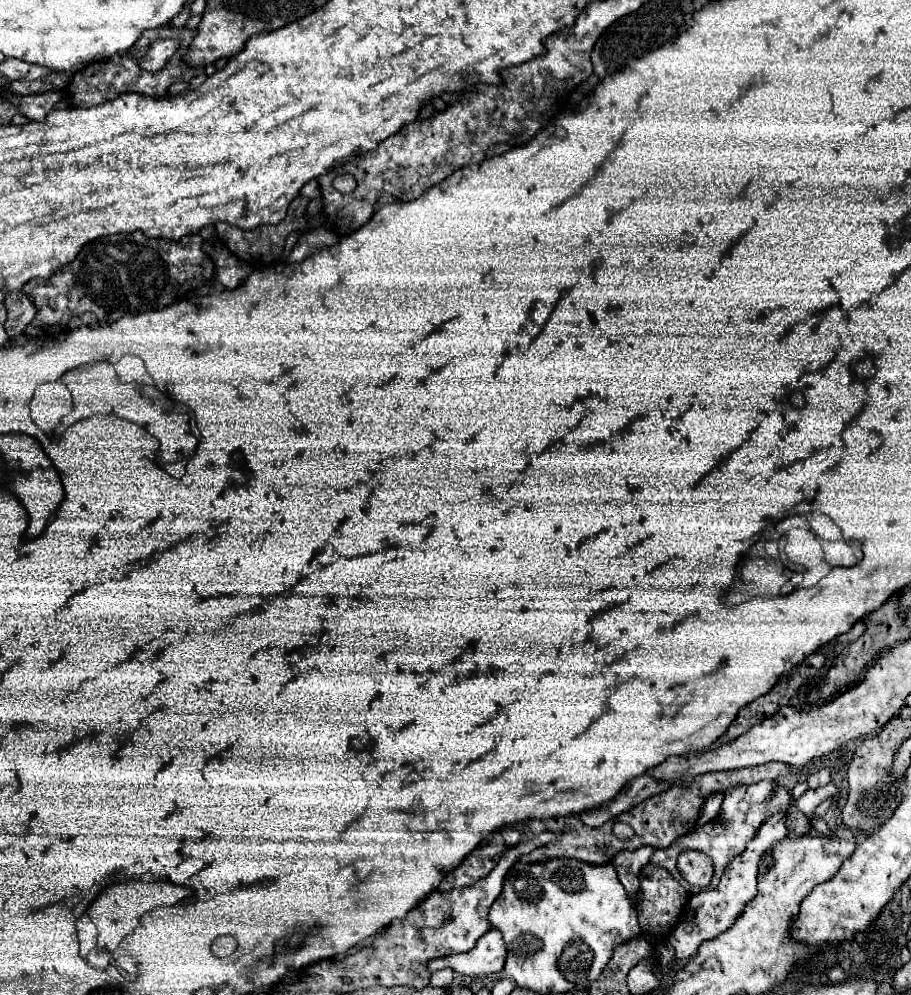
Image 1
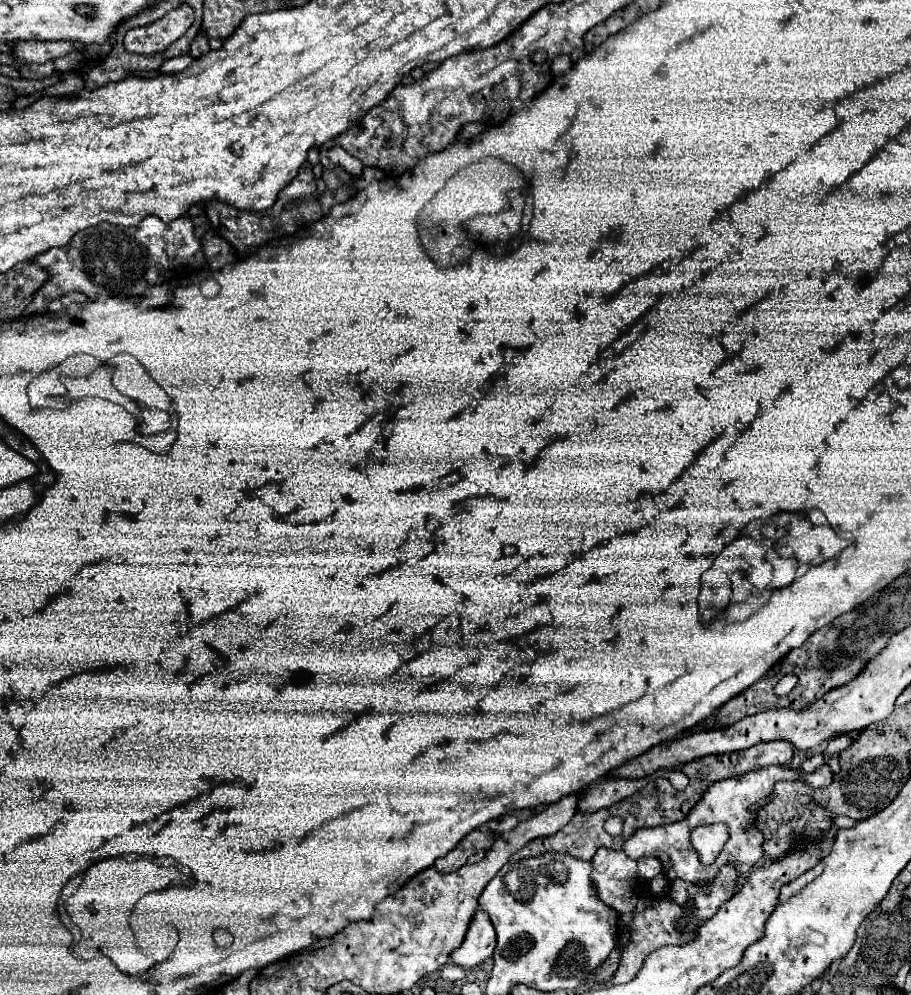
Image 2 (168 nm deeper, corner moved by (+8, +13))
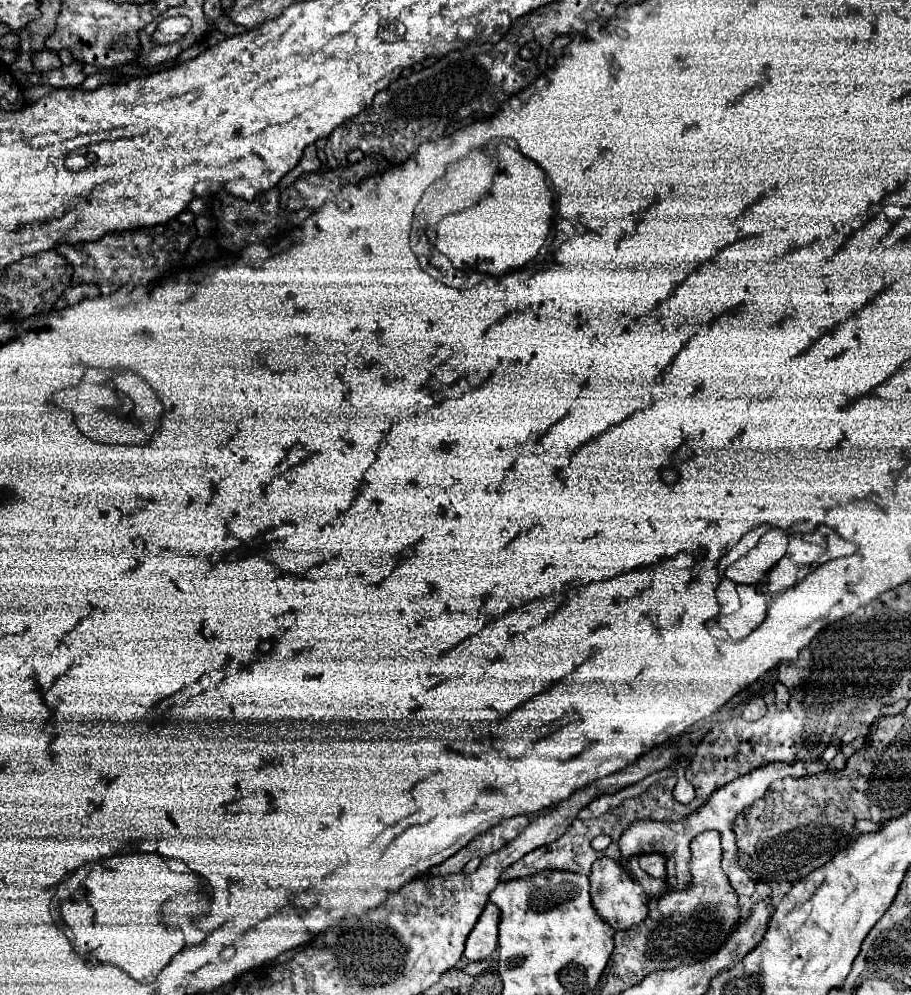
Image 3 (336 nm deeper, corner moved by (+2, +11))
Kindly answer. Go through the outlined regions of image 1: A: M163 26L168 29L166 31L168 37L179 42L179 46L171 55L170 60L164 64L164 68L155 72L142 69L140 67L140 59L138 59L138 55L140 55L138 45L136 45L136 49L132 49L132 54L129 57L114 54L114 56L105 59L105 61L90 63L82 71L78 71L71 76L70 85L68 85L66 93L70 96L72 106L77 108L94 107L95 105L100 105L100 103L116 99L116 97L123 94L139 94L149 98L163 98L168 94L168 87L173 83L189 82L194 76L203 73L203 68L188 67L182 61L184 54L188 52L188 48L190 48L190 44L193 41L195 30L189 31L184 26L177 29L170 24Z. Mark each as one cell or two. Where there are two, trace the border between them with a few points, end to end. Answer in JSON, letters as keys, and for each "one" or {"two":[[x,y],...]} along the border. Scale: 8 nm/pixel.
{"A":"one"}

